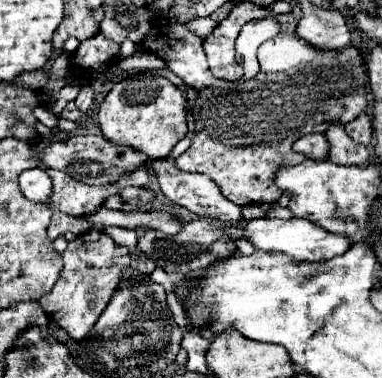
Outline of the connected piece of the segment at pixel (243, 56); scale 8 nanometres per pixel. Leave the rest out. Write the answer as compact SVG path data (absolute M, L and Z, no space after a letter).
M272 17L248 21L238 39L236 39L236 61L244 67L246 79L252 79L258 73L258 59L256 59L256 49L276 37L280 33L280 25Z

